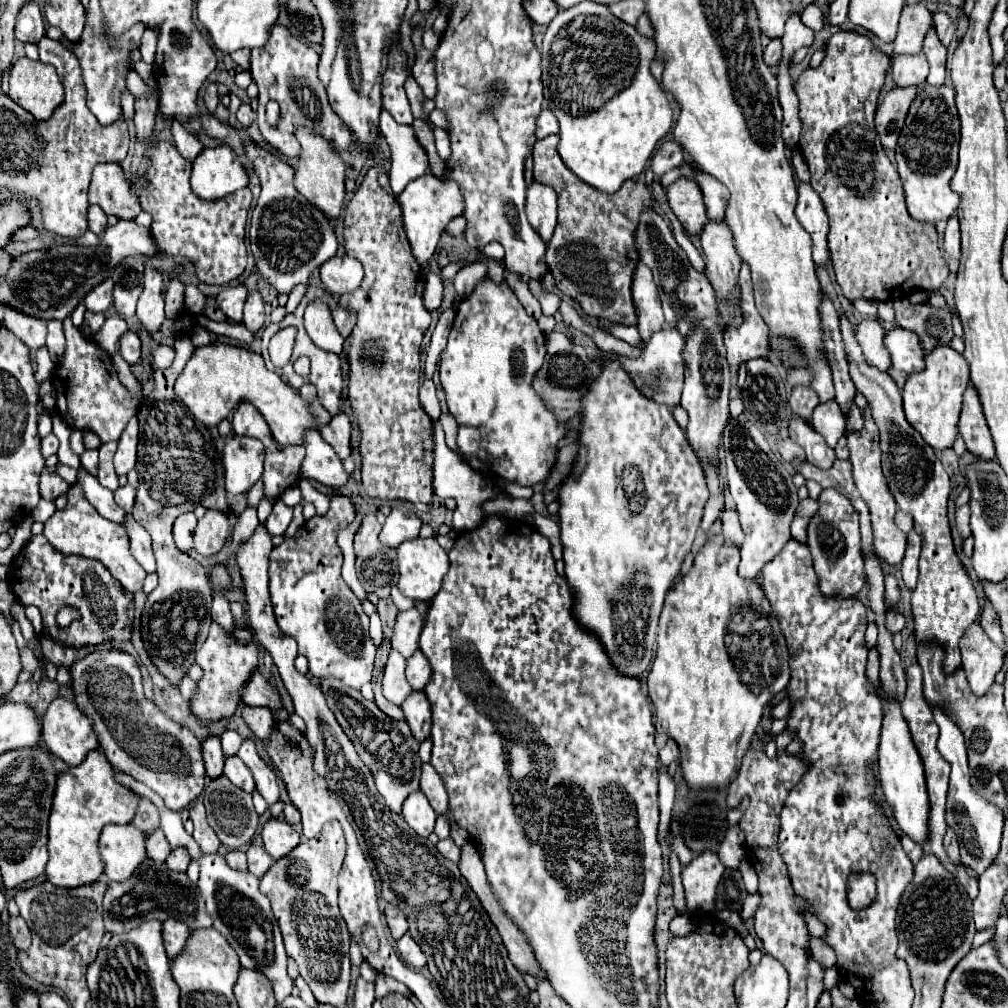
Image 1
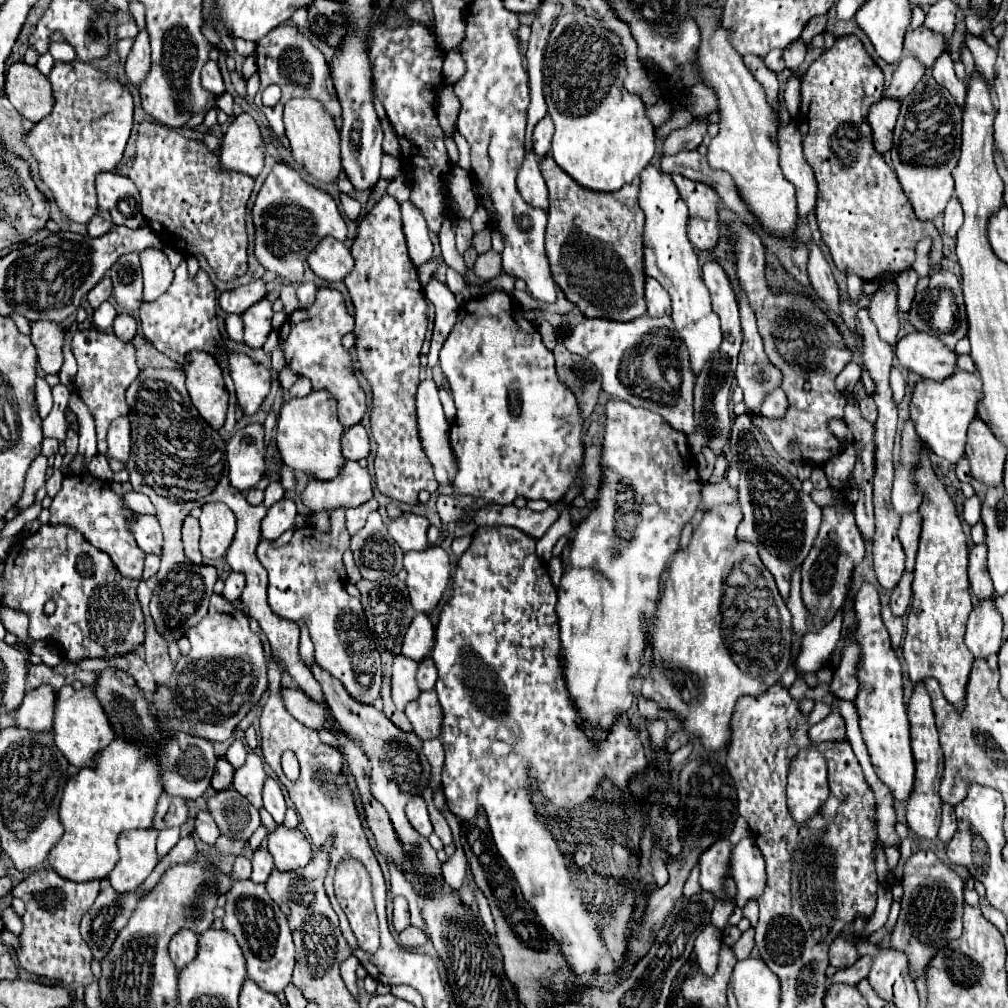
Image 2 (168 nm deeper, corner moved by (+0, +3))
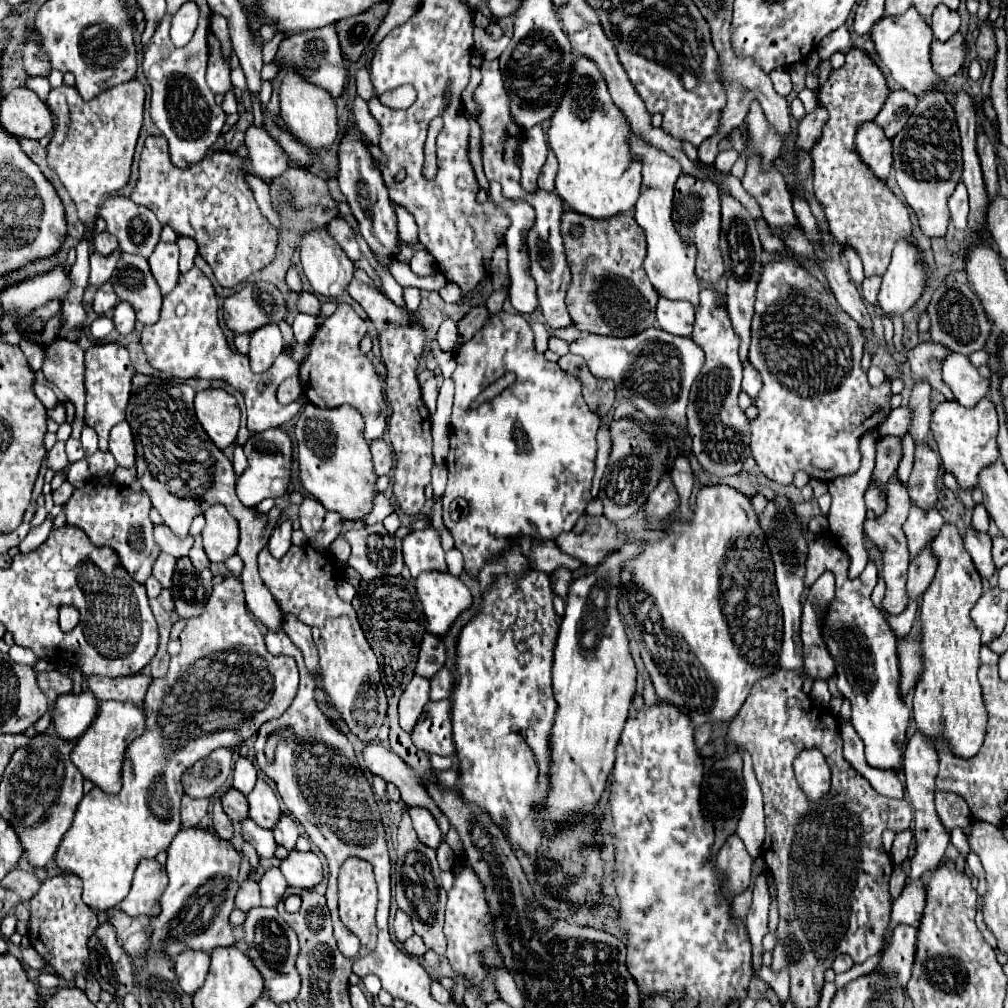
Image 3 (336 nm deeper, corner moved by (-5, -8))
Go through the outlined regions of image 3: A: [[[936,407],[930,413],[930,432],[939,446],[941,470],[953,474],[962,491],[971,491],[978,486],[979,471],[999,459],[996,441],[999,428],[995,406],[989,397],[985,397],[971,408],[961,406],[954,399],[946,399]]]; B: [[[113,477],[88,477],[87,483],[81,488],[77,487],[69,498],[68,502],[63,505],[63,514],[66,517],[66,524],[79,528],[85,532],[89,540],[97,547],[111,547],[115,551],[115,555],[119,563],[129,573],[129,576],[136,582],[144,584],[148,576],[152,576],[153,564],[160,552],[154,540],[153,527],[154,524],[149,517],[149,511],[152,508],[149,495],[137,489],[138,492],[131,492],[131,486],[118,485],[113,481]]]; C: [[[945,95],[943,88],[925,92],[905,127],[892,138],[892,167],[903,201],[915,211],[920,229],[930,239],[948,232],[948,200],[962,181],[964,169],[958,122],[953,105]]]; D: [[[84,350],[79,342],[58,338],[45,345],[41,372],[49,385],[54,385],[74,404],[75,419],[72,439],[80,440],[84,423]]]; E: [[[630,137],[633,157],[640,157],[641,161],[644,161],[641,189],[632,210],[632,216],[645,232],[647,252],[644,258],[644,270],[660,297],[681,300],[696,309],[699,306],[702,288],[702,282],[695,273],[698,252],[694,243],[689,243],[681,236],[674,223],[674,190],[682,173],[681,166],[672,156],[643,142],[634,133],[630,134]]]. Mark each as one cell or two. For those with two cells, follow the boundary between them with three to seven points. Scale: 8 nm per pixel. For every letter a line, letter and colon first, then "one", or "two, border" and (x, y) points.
A: one
B: one
C: one
D: one
E: one

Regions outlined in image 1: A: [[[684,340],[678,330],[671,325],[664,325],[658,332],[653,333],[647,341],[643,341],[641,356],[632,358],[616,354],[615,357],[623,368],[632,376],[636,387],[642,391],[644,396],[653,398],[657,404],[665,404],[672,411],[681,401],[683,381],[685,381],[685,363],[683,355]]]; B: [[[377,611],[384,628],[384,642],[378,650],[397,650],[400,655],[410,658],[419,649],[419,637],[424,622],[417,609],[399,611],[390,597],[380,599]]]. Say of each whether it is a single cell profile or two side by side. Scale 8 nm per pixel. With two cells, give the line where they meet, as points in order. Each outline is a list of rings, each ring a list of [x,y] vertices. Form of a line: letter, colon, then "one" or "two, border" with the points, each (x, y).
A: one
B: two, border (399, 611), (395, 616), (392, 626), (391, 642)

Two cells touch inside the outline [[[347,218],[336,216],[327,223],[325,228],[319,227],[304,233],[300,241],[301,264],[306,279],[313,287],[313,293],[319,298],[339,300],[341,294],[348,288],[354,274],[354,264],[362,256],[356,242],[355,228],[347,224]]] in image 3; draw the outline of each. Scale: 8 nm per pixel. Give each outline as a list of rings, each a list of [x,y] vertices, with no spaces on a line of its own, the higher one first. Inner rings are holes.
[[[341,215],[336,216],[333,220],[330,220],[325,227],[326,232],[337,241],[337,244],[341,246],[345,255],[351,260],[356,261],[362,256],[361,250],[356,242],[355,228],[351,230],[351,226],[347,224],[347,218]]]
[[[319,227],[304,233],[300,241],[301,264],[306,279],[313,287],[313,293],[319,298],[339,300],[341,294],[348,288],[354,274],[354,264],[346,255],[345,251],[337,244],[337,241],[326,232],[325,228]]]

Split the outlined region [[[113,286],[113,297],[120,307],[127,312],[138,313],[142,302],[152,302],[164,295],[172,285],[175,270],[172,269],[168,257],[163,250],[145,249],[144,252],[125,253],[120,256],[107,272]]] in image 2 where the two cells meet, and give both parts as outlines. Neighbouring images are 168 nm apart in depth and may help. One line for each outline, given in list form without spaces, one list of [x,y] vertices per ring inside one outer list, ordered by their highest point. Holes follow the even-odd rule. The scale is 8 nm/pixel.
[[[145,249],[139,253],[141,272],[143,273],[143,299],[152,302],[164,295],[172,285],[175,270],[163,250]]]
[[[138,252],[120,256],[107,272],[113,286],[113,297],[127,312],[138,313],[143,299],[143,273]]]

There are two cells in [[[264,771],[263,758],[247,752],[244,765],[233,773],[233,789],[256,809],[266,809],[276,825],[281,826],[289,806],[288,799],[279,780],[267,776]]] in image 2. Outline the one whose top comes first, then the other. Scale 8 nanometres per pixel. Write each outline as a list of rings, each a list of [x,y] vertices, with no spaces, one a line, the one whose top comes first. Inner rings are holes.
[[[247,752],[244,765],[233,773],[233,789],[258,810],[263,808],[263,787],[267,779],[264,771],[263,758]]]
[[[267,776],[263,787],[263,808],[273,817],[276,825],[283,824],[288,806],[286,793],[279,780]]]

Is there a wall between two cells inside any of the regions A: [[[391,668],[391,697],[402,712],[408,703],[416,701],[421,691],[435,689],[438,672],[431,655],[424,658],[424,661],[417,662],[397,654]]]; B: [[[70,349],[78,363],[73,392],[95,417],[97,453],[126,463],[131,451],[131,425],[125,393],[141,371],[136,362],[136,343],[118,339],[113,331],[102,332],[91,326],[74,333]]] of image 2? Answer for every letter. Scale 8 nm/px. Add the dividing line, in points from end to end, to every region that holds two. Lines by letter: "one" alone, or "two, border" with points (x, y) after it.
A: two, border (419, 662), (415, 678), (416, 684), (421, 690)
B: two, border (127, 416), (118, 416), (109, 425), (106, 434), (107, 454)

